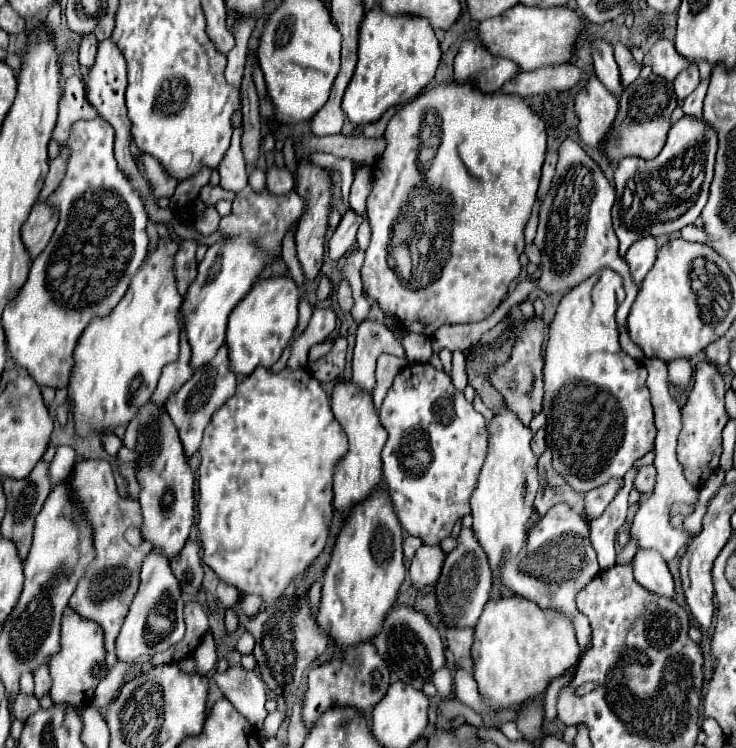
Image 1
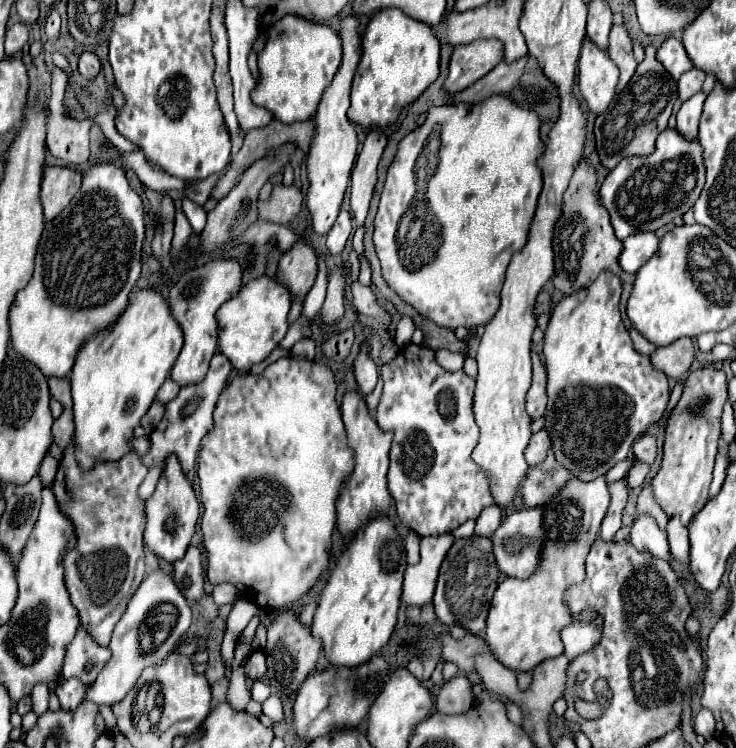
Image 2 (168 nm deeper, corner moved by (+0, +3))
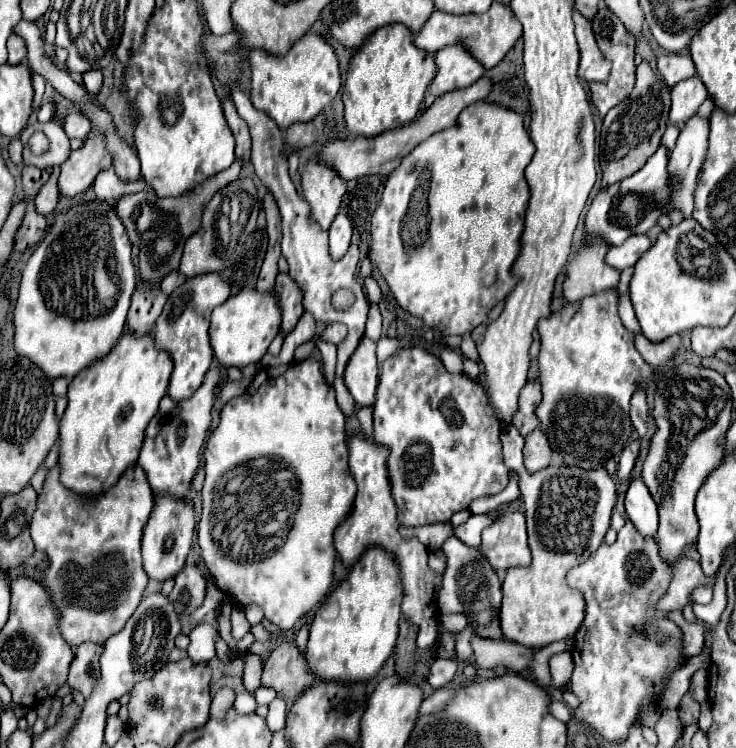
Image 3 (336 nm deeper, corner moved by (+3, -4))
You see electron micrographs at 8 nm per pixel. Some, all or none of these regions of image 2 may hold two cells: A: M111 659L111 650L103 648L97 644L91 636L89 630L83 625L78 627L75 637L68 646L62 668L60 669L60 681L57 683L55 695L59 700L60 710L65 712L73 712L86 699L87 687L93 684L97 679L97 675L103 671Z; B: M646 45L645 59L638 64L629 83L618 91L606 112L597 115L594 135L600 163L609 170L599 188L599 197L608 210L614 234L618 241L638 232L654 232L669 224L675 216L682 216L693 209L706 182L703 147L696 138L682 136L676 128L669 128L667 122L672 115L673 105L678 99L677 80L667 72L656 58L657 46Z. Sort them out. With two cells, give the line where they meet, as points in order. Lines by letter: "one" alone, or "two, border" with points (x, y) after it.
A: two, border (61, 678), (69, 679), (75, 677), (86, 687)
B: two, border (668, 127), (656, 138), (654, 149), (650, 153), (646, 155), (626, 155), (609, 171)

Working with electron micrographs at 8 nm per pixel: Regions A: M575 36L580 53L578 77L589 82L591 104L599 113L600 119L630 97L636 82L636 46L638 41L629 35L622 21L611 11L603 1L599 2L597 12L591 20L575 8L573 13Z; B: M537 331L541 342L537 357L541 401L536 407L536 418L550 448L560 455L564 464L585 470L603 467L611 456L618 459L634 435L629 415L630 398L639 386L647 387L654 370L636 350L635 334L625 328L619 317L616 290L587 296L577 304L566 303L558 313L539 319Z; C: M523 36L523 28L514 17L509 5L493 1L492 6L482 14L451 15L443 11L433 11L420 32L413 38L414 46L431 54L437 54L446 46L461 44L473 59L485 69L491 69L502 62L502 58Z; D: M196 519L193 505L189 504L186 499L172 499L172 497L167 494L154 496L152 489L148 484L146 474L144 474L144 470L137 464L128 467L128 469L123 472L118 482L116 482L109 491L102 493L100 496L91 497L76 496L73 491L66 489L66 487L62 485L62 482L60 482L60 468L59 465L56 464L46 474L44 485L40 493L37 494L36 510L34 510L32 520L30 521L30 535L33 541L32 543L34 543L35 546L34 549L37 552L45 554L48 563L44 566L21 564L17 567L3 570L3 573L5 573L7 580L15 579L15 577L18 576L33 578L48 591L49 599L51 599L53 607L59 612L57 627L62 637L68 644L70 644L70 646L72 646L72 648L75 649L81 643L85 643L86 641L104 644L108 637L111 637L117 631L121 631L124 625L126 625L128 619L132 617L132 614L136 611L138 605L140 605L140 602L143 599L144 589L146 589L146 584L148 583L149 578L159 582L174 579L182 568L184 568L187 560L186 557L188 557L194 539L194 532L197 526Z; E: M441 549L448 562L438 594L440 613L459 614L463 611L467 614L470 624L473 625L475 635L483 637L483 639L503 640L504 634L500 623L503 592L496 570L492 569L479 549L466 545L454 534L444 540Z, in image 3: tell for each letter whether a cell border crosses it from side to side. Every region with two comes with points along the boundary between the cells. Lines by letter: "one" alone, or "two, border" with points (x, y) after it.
A: two, border (591, 20), (595, 43), (610, 63), (610, 69), (606, 79), (589, 82)
B: one
C: one
D: two, border (155, 496), (152, 510), (143, 526), (140, 539), (142, 568), (149, 577)
E: one

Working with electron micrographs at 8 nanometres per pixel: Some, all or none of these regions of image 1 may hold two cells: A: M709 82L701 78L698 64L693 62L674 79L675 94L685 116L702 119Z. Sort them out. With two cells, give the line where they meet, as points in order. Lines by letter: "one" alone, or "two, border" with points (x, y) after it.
A: two, border (702, 79), (691, 92), (679, 103)

